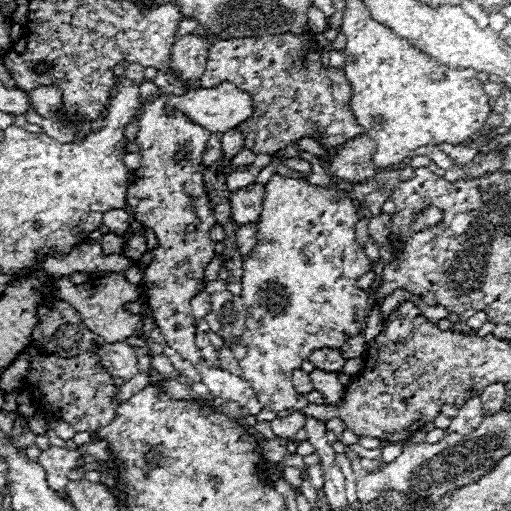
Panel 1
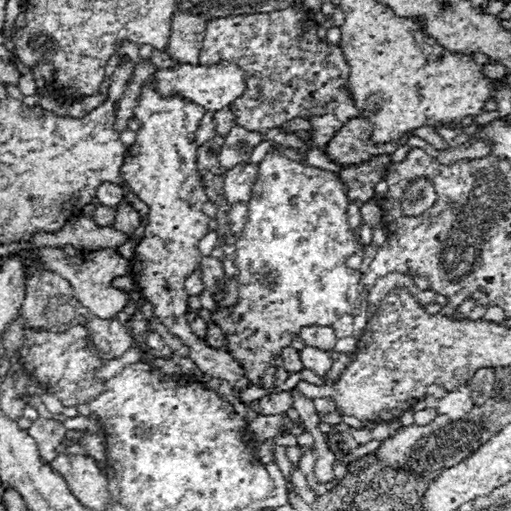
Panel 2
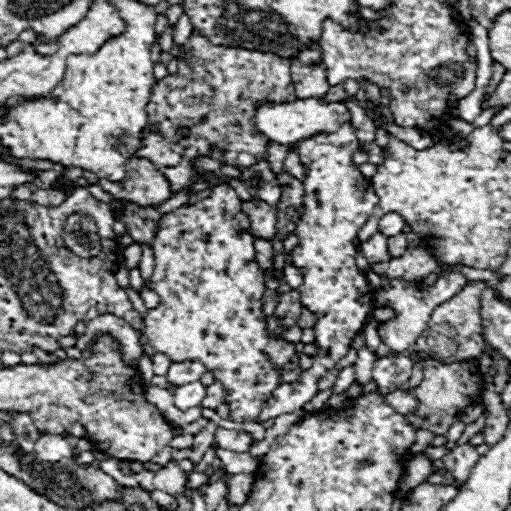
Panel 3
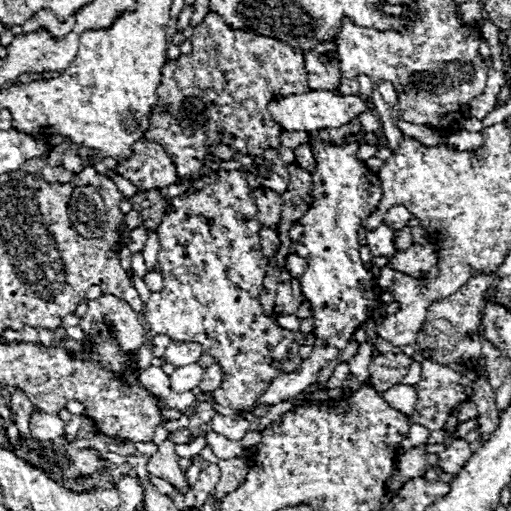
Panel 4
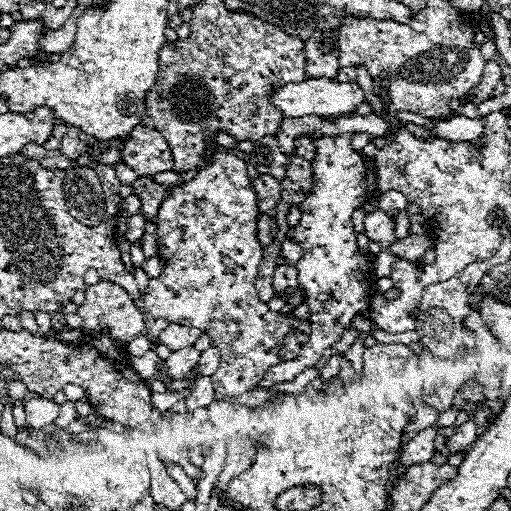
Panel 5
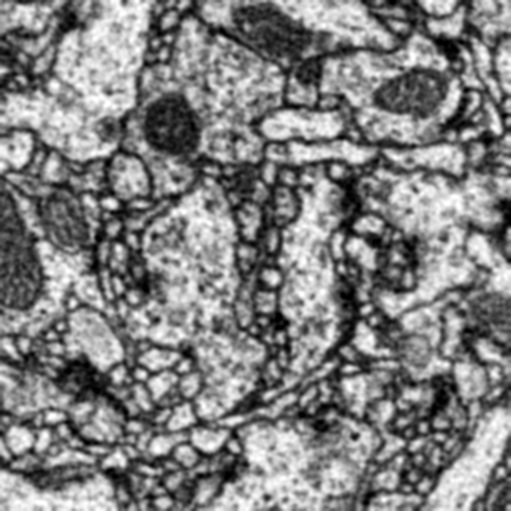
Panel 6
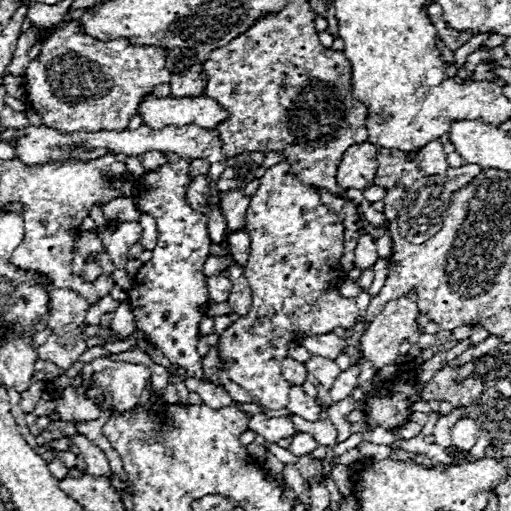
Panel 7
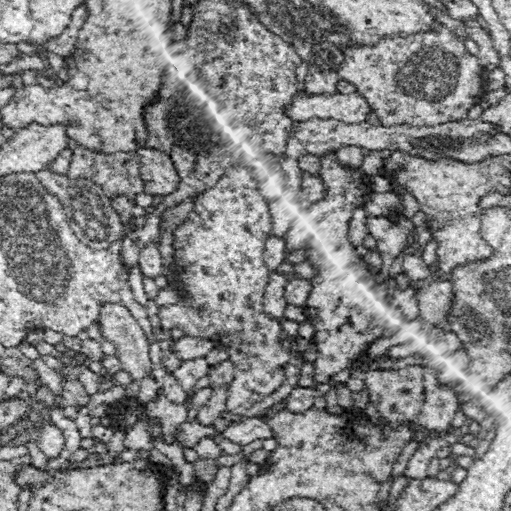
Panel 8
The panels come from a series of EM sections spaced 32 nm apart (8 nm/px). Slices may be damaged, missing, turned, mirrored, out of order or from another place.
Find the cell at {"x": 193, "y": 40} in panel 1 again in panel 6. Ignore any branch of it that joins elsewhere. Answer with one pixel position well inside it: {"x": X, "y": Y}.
{"x": 303, "y": 76}

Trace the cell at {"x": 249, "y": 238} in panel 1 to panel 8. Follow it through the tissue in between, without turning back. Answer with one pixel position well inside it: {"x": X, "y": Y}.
{"x": 276, "y": 248}

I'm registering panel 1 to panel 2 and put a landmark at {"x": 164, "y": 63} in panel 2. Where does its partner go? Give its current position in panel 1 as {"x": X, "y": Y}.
{"x": 167, "y": 87}

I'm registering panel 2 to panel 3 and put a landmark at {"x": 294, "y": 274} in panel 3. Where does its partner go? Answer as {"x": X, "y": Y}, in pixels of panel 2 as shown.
{"x": 206, "y": 240}

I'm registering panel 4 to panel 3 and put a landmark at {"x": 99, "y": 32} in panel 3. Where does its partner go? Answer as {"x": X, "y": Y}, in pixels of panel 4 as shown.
{"x": 115, "y": 11}

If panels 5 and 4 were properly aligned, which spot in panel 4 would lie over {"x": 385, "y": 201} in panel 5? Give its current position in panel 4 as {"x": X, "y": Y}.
{"x": 388, "y": 214}

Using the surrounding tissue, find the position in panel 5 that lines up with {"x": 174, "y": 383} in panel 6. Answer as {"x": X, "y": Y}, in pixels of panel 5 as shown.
{"x": 195, "y": 357}

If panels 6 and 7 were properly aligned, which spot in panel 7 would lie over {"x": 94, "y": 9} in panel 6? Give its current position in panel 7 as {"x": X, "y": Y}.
{"x": 395, "y": 0}

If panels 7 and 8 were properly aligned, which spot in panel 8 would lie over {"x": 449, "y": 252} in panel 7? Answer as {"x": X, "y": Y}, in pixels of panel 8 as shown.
{"x": 65, "y": 257}

